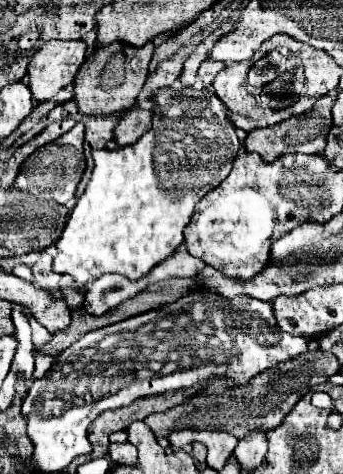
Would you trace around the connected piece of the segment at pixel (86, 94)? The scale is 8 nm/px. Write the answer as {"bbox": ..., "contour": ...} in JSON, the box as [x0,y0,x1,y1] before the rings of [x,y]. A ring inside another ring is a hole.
{"bbox":[75,42,153,116],"contour":[[[113,42],[113,46],[105,46],[105,50],[97,50],[97,54],[91,52],[75,78],[75,102],[79,106],[79,112],[101,116],[127,112],[137,102],[137,96],[149,76],[147,66],[151,56],[153,56],[151,42],[141,50],[121,46],[121,42]]]}

